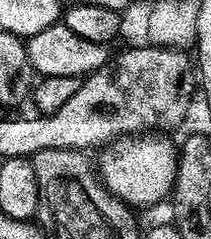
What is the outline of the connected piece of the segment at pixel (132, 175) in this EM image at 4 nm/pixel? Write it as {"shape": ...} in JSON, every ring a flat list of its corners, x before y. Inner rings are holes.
{"shape":[[129,136,119,138,103,147,104,154,98,158,98,173,111,194,121,202,138,206,152,206,169,197,176,182,178,150,164,136]]}

